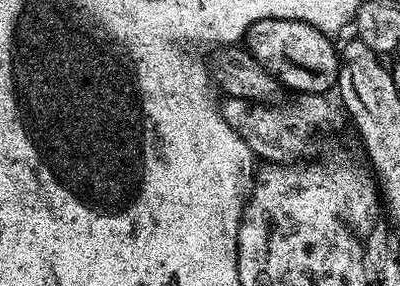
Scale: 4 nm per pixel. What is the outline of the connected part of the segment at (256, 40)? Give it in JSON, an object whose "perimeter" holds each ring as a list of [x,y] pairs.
{"perimeter":[[[268,17],[250,26],[243,41],[255,60],[284,88],[298,89],[301,95],[325,95],[336,86],[339,49],[329,42],[330,34],[302,21]]]}

